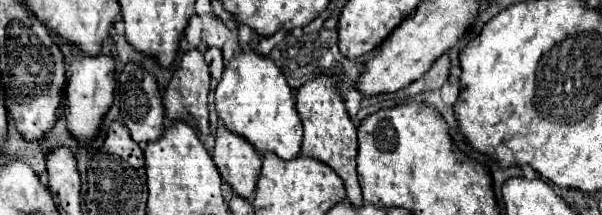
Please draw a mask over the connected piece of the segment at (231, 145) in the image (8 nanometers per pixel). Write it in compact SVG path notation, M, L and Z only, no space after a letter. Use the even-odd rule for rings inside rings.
M220 125L212 159L222 179L234 189L234 193L250 199L262 167L260 155L256 153L254 145L244 137L228 131L228 127Z

